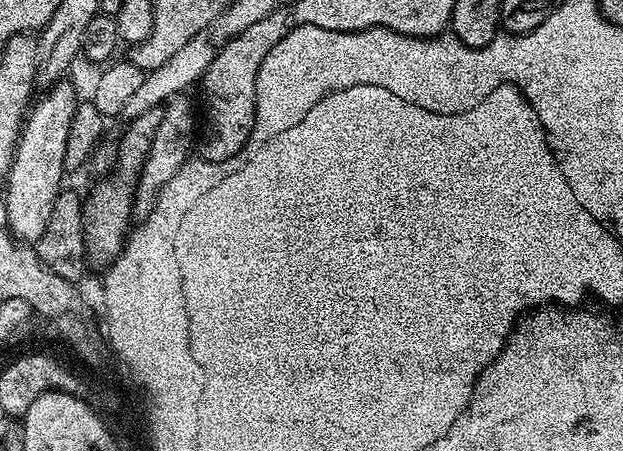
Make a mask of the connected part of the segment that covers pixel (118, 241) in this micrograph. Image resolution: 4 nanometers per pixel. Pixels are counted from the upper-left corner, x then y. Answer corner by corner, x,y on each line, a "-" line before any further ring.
158,105
151,110
137,115
136,119
128,122
117,153
117,169
119,181
103,181
95,186
90,195
86,196
83,205
83,218
85,219
86,243
90,258
95,262
110,264
122,253
123,246
130,234
133,220
131,215
135,212
135,188
138,186
139,174
147,161
148,153
152,149
153,139
165,119
166,106

